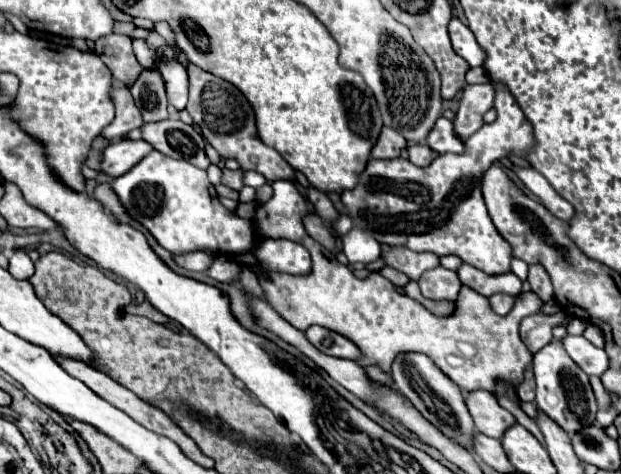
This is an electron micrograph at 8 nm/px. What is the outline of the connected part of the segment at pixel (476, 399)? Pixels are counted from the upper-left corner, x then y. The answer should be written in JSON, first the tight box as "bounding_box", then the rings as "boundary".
{"bounding_box":[465,391,515,439],"boundary":[[[469,391],[465,393],[465,405],[475,421],[475,427],[479,433],[485,433],[487,437],[495,437],[501,439],[501,435],[505,433],[507,427],[511,427],[515,423],[513,415],[509,411],[505,411],[493,393],[489,391]]]}

